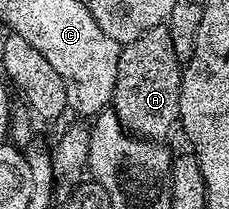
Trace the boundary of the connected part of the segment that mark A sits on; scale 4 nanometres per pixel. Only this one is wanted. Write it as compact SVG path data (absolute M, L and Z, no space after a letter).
M164 24L146 30L142 38L123 45L118 58L118 82L110 105L129 133L159 141L180 119L180 77L182 61L174 50L170 30Z

